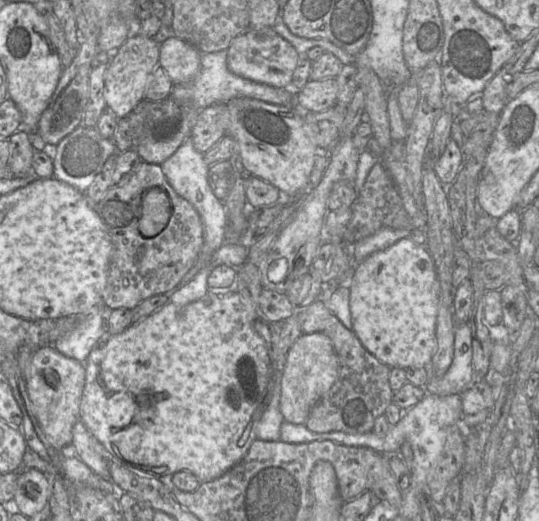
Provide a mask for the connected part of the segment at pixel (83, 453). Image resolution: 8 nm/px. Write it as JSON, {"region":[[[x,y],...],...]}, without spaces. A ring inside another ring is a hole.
{"region":[[[80,420],[73,427],[73,440],[71,444],[72,449],[63,448],[58,450],[59,461],[65,461],[76,456],[95,474],[111,480],[109,471],[111,454]]]}

